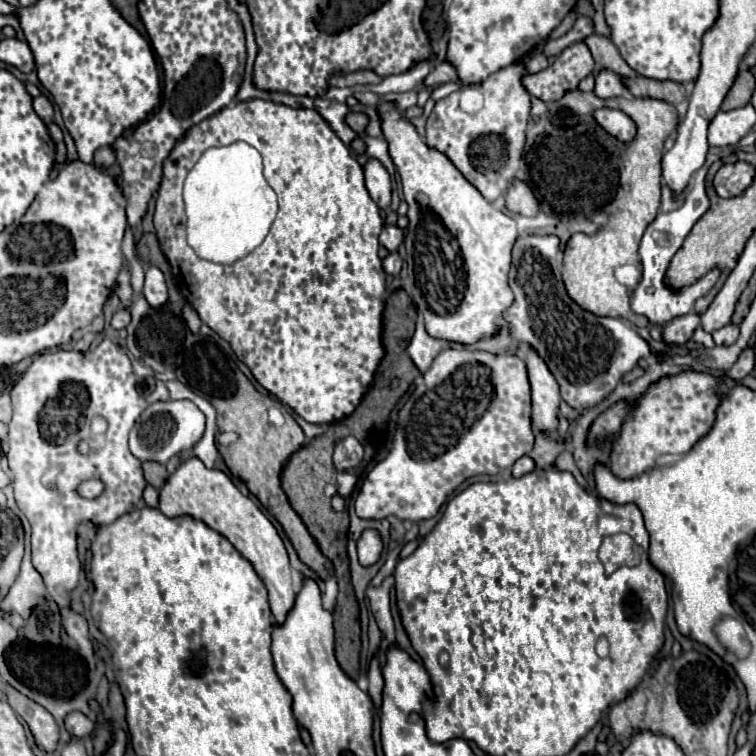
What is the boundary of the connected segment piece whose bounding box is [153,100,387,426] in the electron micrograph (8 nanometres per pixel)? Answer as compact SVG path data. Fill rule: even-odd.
M247 100L247 102L235 102L225 106L221 112L209 116L209 120L203 120L201 124L197 124L197 128L189 130L189 136L185 136L185 140L181 140L181 144L177 144L177 148L173 148L173 152L169 154L169 160L165 160L165 168L163 168L163 180L161 180L161 188L159 188L159 196L157 196L157 204L155 204L155 216L153 216L153 224L157 230L157 238L159 244L171 264L171 272L175 276L177 288L179 292L187 298L187 302L197 310L199 318L203 324L207 324L213 332L217 332L223 340L227 340L233 348L233 352L237 354L237 358L241 362L247 364L247 368L251 370L251 374L255 376L255 380L269 392L273 394L283 406L291 408L297 416L301 416L303 420L307 420L309 424L333 424L339 422L343 418L347 418L349 414L353 414L353 410L361 404L365 392L369 390L373 376L385 356L385 348L383 348L383 310L385 310L385 288L387 288L387 276L383 270L383 262L379 258L379 234L383 230L383 218L381 212L377 208L377 204L373 204L367 188L365 188L365 176L363 176L363 168L361 164L349 154L347 146L337 138L337 134L325 124L325 120L319 116L317 110L309 110L309 108L289 108L283 104L273 104L267 100ZM233 142L247 142L249 146L257 148L257 152L263 156L263 172L265 178L269 182L269 186L275 190L277 198L279 198L279 212L277 218L267 234L267 238L245 258L233 262L233 264L217 264L217 262L209 262L203 260L195 254L195 250L187 244L187 216L185 216L185 202L183 202L183 182L189 174L189 170L197 164L197 160L201 158L201 154L213 146L229 146Z

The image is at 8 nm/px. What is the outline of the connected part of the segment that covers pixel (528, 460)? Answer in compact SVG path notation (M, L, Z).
M521 456L521 458L513 464L513 476L515 476L515 478L521 478L521 476L533 472L533 470L535 470L535 462L533 462L531 456Z

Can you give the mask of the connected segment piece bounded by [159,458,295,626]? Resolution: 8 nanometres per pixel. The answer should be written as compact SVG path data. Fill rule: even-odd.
M189 458L181 462L175 474L169 476L165 486L159 490L159 510L169 518L187 514L207 524L215 532L223 534L237 548L237 552L253 564L257 576L263 580L269 592L269 606L271 606L275 624L281 626L285 622L287 614L293 610L293 604L295 604L293 574L291 574L287 550L275 526L269 522L269 518L255 506L251 498L243 496L237 490L237 486L231 482L231 478L225 472L209 470L197 458Z

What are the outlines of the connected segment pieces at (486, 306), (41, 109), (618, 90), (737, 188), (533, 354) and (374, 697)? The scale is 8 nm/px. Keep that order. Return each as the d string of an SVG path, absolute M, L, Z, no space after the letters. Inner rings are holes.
M391 104L389 110L377 108L383 136L389 144L389 156L401 176L403 194L409 204L409 228L405 234L405 264L407 276L403 280L409 296L423 312L425 328L433 338L443 338L455 344L473 344L481 338L493 338L499 334L495 320L501 318L513 302L513 292L509 288L511 252L517 240L517 224L513 218L497 210L481 192L455 168L455 164L439 150L429 148L411 120Z
M37 96L37 98L33 98L33 108L35 108L35 112L39 114L39 118L45 122L45 124L49 124L51 120L53 120L53 106L51 106L51 102L49 102L49 98L47 96Z
M603 70L605 74L597 74L595 78L595 94L599 98L613 98L613 96L623 96L627 92L627 86L619 74L613 74Z
M747 162L725 164L715 174L715 190L721 198L739 196L751 184L753 176L755 176L753 166L747 164Z
M529 346L525 358L529 382L531 382L531 398L533 398L533 428L543 432L553 432L557 428L557 414L559 414L559 384L551 370L547 368L545 360L539 352Z
M373 656L369 664L369 696L374 704L375 710L379 710L382 704L383 676L379 666L379 658Z

